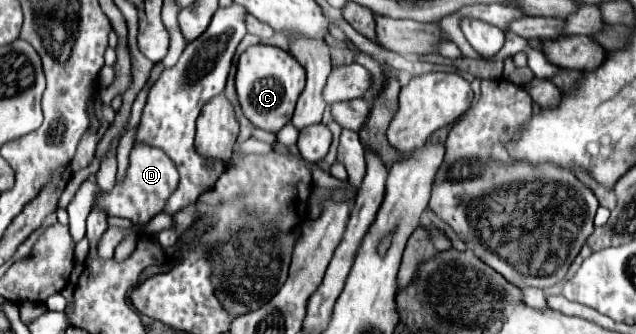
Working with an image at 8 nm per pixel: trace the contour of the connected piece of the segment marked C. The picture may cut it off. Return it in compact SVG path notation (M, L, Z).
M259 43L241 53L237 63L235 87L245 117L255 127L277 133L293 117L295 103L305 87L305 69L285 49Z

